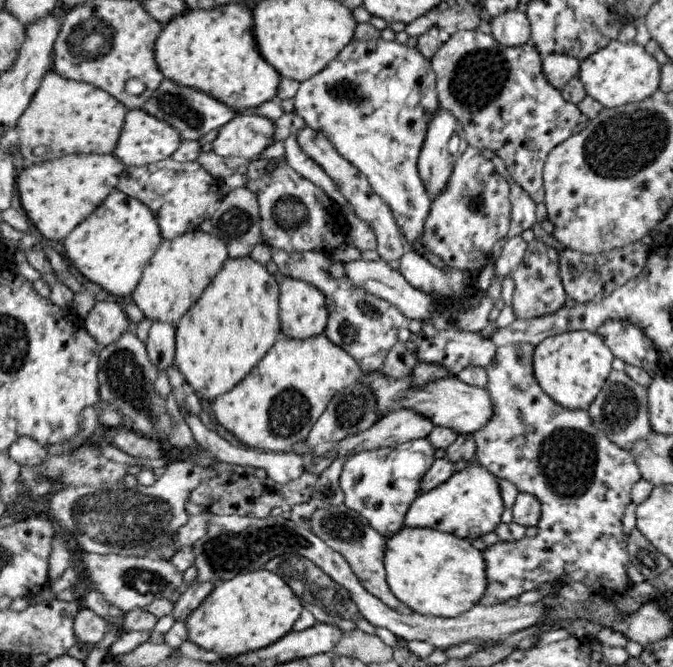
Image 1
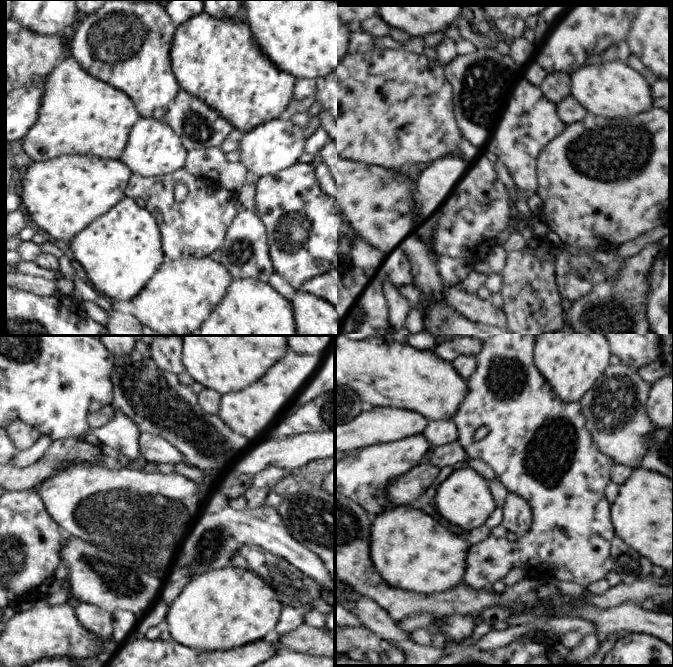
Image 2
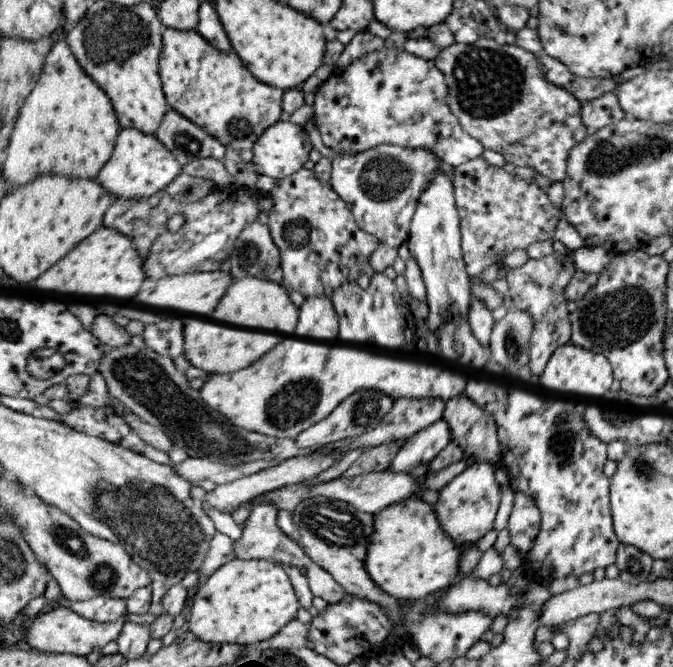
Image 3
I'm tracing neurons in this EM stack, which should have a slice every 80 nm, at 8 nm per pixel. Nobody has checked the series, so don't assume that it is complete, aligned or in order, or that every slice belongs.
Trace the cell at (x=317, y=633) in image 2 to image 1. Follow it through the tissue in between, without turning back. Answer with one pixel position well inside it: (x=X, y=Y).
(x=356, y=644)

